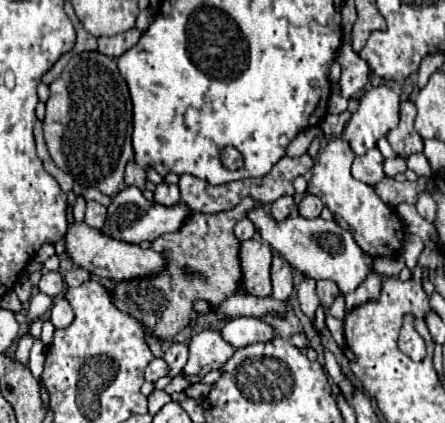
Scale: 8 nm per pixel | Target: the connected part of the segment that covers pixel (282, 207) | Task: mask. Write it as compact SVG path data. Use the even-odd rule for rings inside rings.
M281 197L277 199L275 203L271 203L271 215L275 221L283 221L285 217L291 215L291 211L295 209L295 203L293 203L293 197Z

